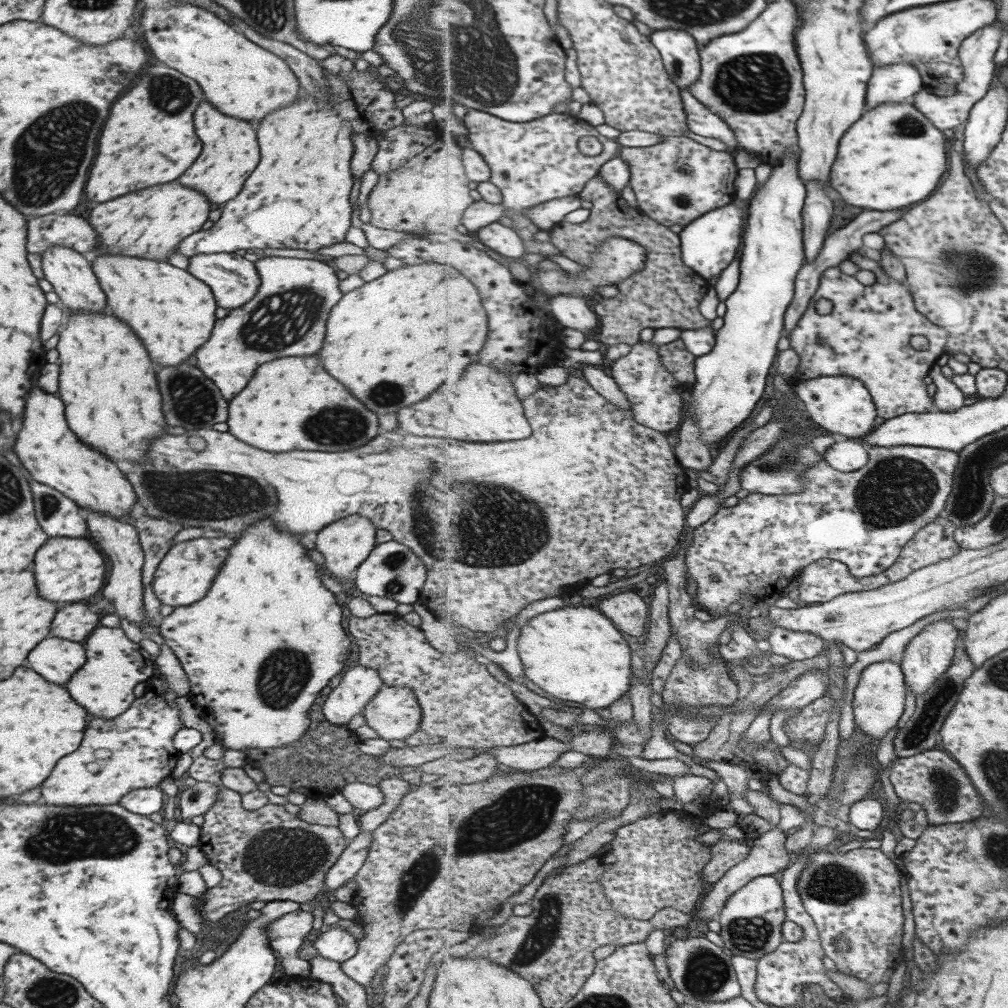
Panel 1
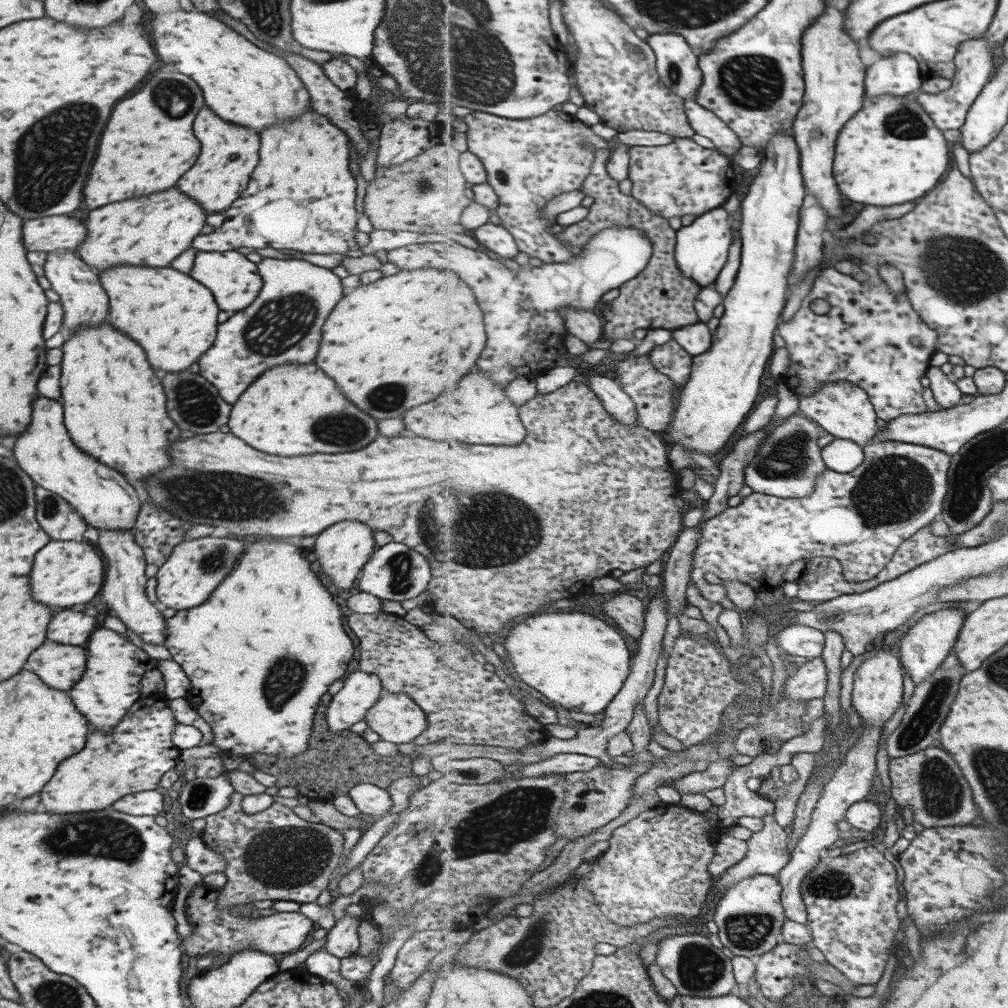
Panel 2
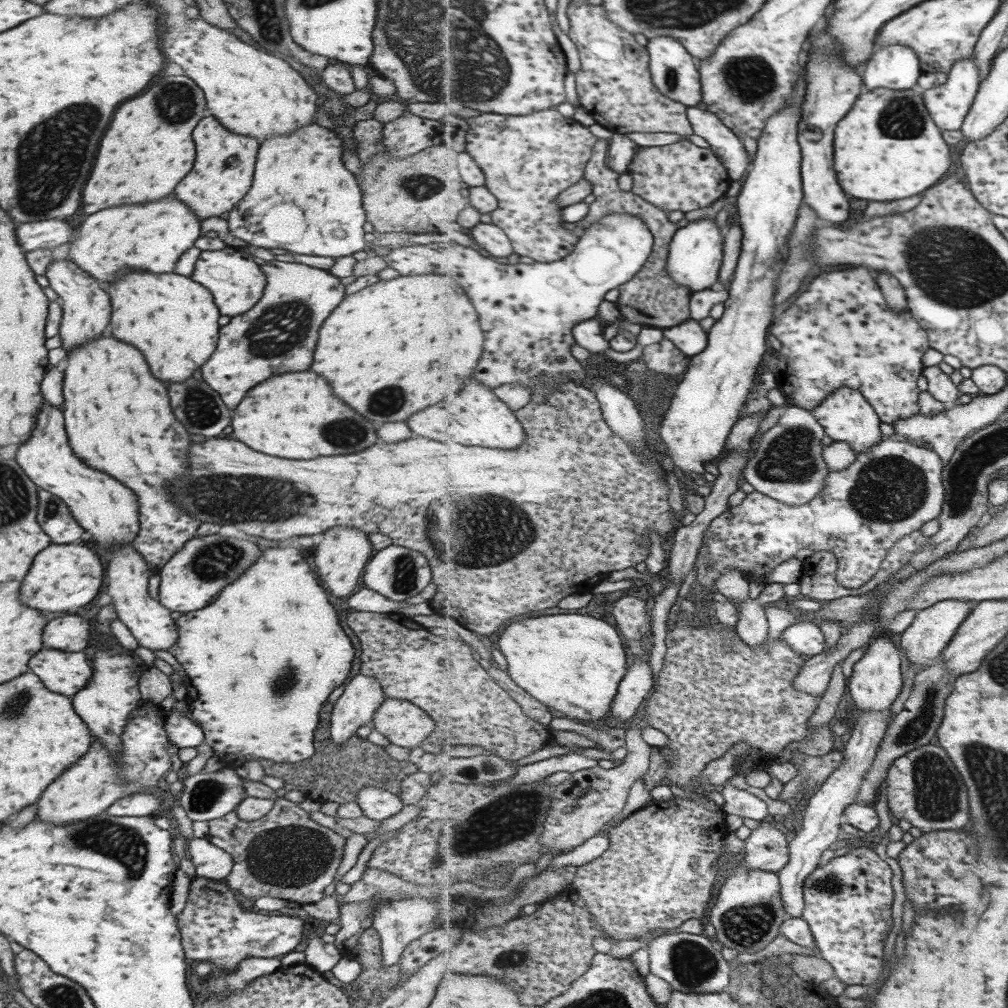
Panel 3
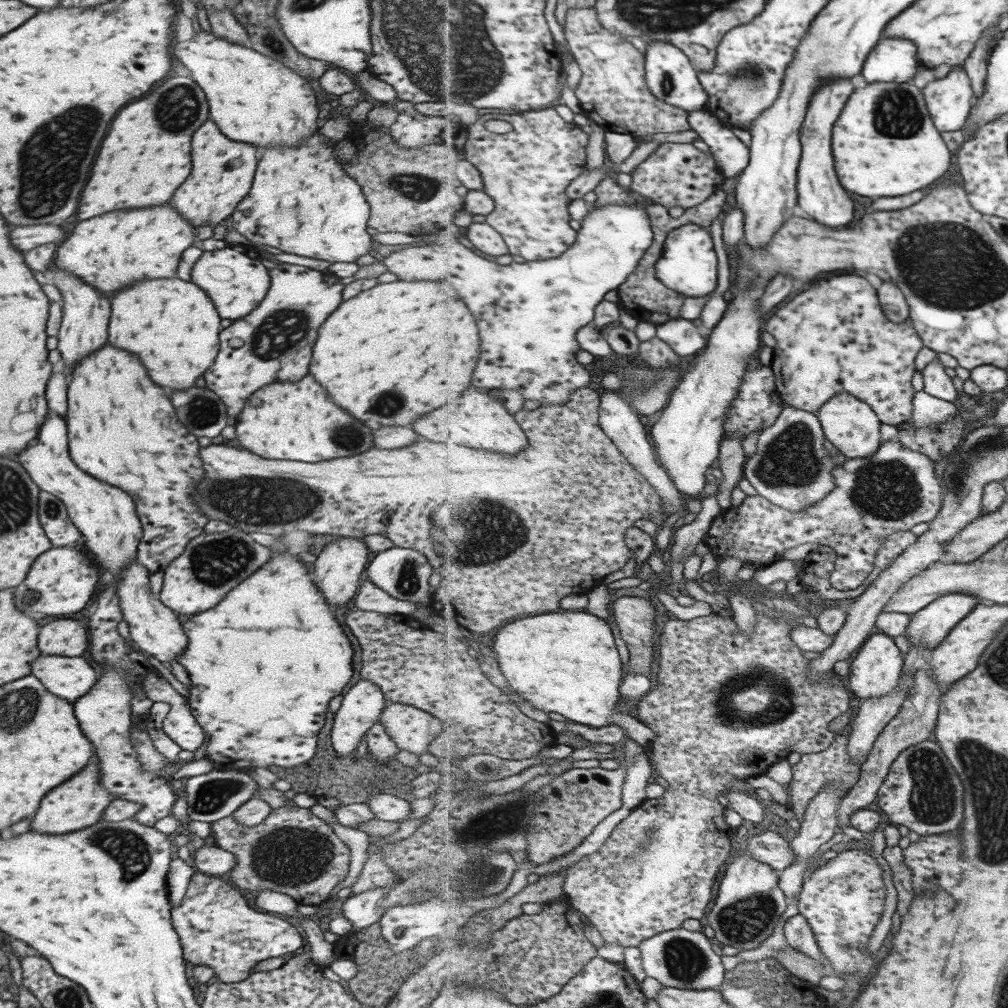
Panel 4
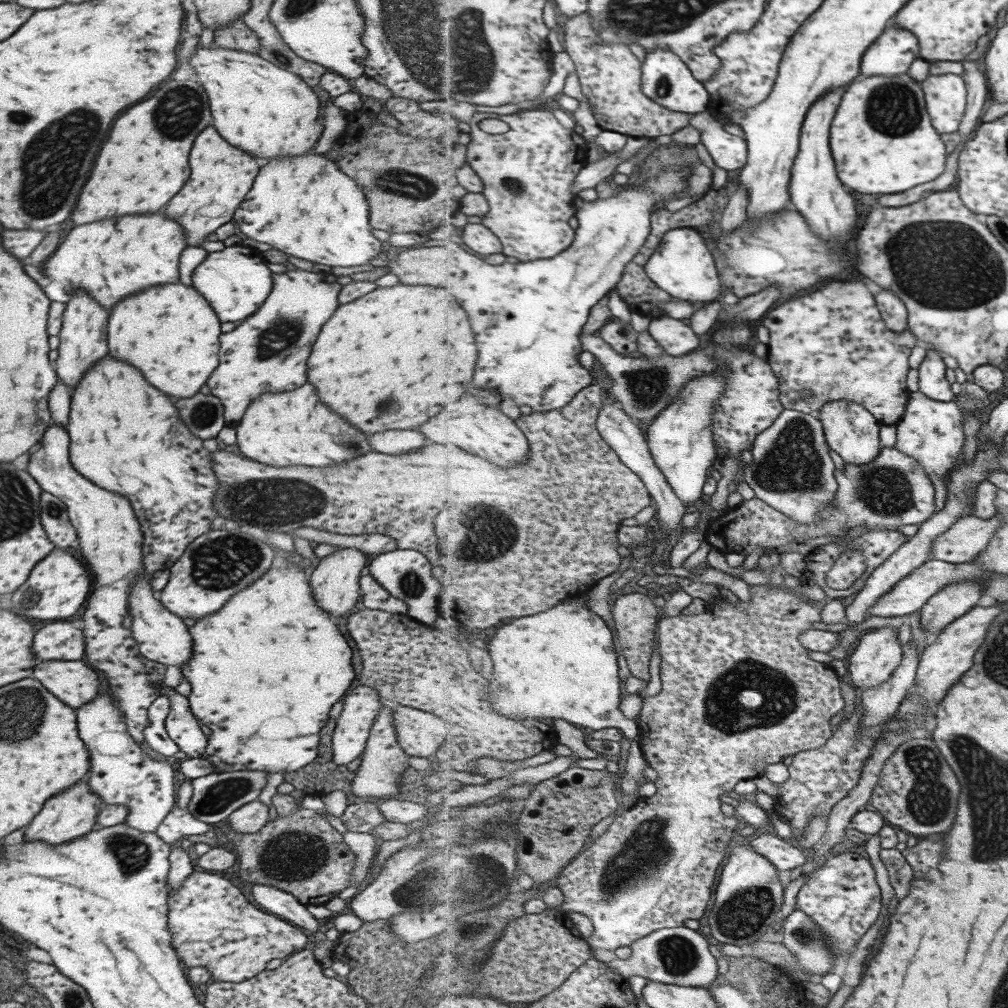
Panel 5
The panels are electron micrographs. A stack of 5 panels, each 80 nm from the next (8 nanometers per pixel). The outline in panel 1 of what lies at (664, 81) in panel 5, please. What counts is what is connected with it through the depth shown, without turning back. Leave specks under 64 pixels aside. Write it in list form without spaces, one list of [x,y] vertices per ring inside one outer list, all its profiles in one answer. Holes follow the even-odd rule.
[[[683,29],[656,30],[650,37],[661,51],[668,73],[681,91],[691,90],[690,86],[702,76],[698,40]]]

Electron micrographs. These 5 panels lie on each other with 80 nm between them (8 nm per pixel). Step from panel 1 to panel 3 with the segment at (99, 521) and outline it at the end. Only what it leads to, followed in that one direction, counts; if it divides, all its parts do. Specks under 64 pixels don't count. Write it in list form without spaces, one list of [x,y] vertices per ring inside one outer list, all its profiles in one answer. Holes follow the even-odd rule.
[[[125,543],[110,550],[111,560],[107,562],[104,588],[102,591],[111,598],[117,619],[125,624],[135,638],[138,646],[149,650],[166,650],[176,643],[178,632],[176,624],[170,618],[171,611],[161,606],[148,594],[147,585],[152,570],[144,558],[130,545]]]

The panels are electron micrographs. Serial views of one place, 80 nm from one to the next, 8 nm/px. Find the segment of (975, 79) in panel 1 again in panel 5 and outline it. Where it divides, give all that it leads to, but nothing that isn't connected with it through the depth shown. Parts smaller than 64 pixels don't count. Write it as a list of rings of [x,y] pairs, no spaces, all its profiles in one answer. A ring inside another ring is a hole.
[[[962,75],[927,76],[921,82],[934,127],[939,134],[958,132],[968,105],[968,88]]]

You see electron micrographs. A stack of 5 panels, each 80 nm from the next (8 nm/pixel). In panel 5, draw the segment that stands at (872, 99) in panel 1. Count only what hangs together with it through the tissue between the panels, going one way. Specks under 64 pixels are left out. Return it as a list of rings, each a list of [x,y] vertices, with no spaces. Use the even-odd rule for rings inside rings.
[[[890,24],[870,46],[862,60],[862,74],[901,76],[920,58],[919,39],[906,27]]]

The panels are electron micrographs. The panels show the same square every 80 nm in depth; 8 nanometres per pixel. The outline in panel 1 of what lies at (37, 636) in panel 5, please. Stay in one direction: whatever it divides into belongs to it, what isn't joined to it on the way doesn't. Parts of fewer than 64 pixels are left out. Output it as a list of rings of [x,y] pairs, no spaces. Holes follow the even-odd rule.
[[[86,602],[69,603],[53,616],[49,636],[83,643],[100,619],[101,613],[91,610]]]

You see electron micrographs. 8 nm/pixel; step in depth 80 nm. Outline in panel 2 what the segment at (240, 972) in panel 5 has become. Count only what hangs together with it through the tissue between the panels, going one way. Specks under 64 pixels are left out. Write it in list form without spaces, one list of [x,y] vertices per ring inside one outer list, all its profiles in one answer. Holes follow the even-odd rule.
[[[202,884],[195,887],[185,900],[184,913],[193,930],[182,944],[187,956],[203,956],[204,954],[233,954],[241,949],[263,951],[265,954],[291,954],[303,944],[305,936],[312,929],[313,922],[299,911],[292,913],[273,913],[269,916],[248,918],[229,915],[229,909],[217,907],[217,896],[221,888]]]

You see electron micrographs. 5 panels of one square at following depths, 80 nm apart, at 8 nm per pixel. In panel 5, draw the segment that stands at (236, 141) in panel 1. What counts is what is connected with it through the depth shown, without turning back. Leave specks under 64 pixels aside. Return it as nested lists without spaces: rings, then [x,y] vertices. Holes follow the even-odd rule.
[[[207,126],[195,138],[189,152],[191,174],[181,190],[167,202],[159,214],[175,220],[186,236],[186,246],[201,246],[205,236],[231,220],[233,212],[249,192],[249,186],[259,170],[260,162],[249,153],[240,151],[220,138],[219,133]]]

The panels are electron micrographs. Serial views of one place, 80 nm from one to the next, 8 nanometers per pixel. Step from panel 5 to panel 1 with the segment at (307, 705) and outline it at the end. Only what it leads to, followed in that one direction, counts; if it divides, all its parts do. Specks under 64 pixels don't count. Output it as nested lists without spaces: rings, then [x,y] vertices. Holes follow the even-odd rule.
[[[265,519],[243,529],[239,538],[235,537],[207,592],[190,605],[175,607],[167,616],[159,620],[158,631],[165,644],[173,651],[190,683],[188,694],[192,704],[199,710],[202,719],[214,731],[216,742],[223,748],[242,751],[244,748],[279,748],[289,742],[295,742],[307,728],[307,708],[313,704],[315,696],[345,666],[344,662],[351,650],[351,642],[341,627],[341,609],[335,603],[333,593],[323,587],[317,573],[317,566],[309,559],[307,550],[297,537],[281,532],[272,525],[271,519]]]

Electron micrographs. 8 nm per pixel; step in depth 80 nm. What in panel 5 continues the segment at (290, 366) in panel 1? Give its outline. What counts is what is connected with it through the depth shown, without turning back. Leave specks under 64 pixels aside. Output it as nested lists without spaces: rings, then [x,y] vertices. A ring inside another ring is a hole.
[[[309,384],[283,394],[265,392],[260,396],[250,402],[234,428],[239,452],[252,461],[274,467],[301,465],[329,468],[371,450],[367,444],[367,434],[361,434],[343,418],[327,410]]]

